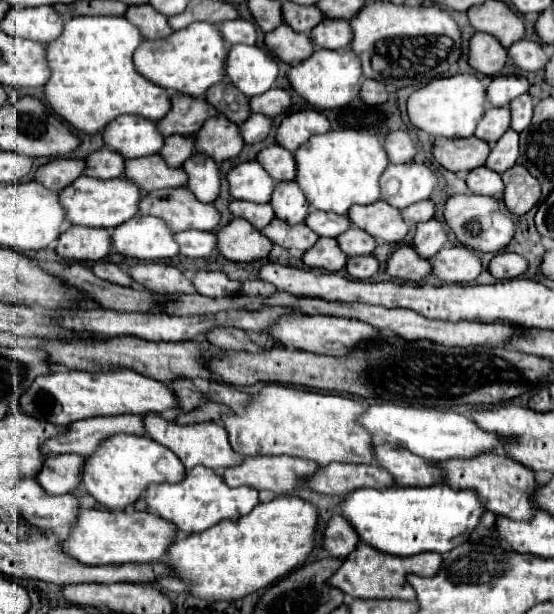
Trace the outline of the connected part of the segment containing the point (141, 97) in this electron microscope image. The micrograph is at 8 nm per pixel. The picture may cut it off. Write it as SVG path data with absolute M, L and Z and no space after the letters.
M73 17L65 23L63 33L47 45L47 61L51 67L51 79L45 85L45 95L53 113L69 121L75 129L85 133L103 131L119 115L141 115L151 121L159 121L167 109L171 109L171 95L167 89L151 83L143 77L133 63L133 53L143 43L143 35L125 17Z

